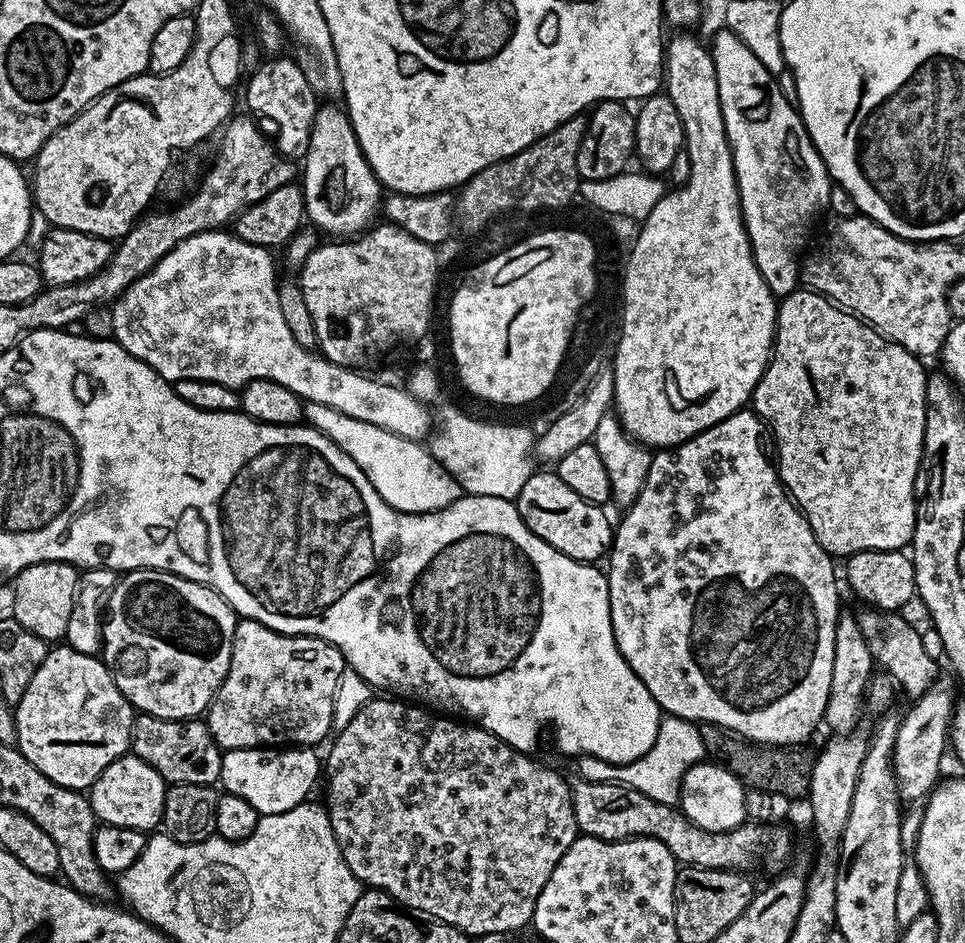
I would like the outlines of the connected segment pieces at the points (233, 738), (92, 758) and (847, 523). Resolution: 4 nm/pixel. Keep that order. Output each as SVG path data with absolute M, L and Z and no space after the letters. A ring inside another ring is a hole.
M237 619L230 670L226 670L226 678L218 686L206 713L214 742L222 750L242 750L261 746L317 746L324 739L327 741L333 731L334 694L345 671L344 656L317 636L283 636L257 620Z
M56 646L49 651L42 666L38 666L38 674L30 678L30 686L26 686L26 694L22 694L22 702L14 706L14 711L15 747L39 772L46 774L46 778L63 788L91 789L102 770L106 770L106 766L110 766L110 762L119 756L125 755L132 742L134 709L122 690L118 690L108 665L100 656L87 656L67 646Z
M800 286L779 301L776 310L776 339L772 346L772 359L768 361L768 369L762 374L758 386L752 391L750 404L756 415L770 429L780 480L788 495L795 500L797 508L810 522L810 530L814 530L818 542L833 557L847 558L862 550L904 550L911 545L918 503L916 475L921 475L922 472L924 423L928 417L928 399L926 398L928 376L920 364L923 363L914 353L906 351L904 347L889 340L887 336L880 335L871 324L865 324L859 316L852 315L839 304L833 304L820 292L813 292L810 288Z

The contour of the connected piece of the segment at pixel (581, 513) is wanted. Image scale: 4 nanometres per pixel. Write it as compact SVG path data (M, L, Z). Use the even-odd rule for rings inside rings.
M533 471L514 503L518 514L522 514L522 522L526 522L528 529L538 534L538 538L554 546L554 550L585 562L596 562L599 556L604 558L609 555L614 535L613 521L608 521L601 505L587 504L579 494L570 490L570 486L566 486L555 471Z

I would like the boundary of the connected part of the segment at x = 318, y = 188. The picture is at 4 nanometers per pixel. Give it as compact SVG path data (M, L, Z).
M324 102L316 109L308 151L302 157L304 211L307 219L313 220L321 233L329 232L332 238L356 238L377 219L376 212L378 216L381 211L382 185L362 154L347 111L336 107L340 106Z

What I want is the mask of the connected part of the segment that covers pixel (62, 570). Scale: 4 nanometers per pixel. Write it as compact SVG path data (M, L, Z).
M43 560L41 564L26 566L14 577L11 585L11 619L26 626L30 634L38 634L38 638L49 642L63 641L66 622L70 622L70 610L76 601L77 587L78 569L75 564L67 564L61 560Z

